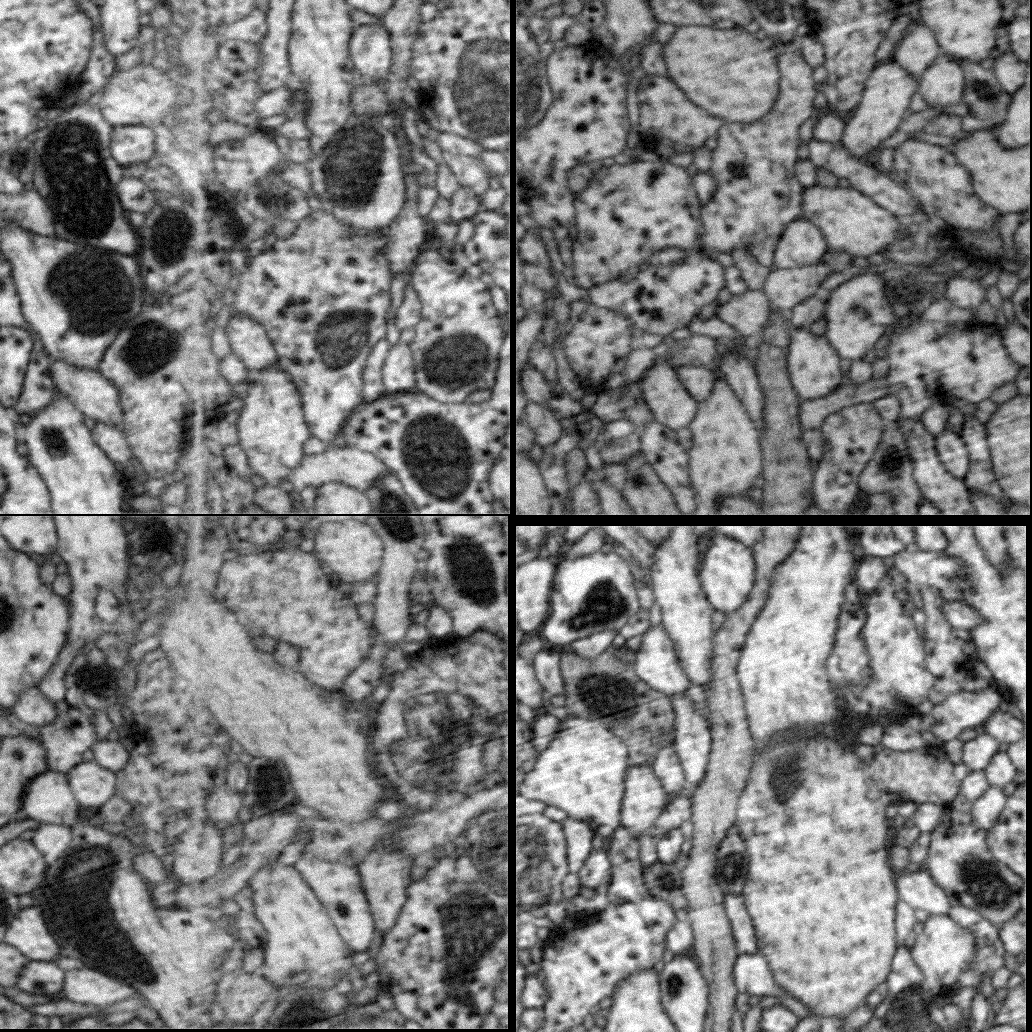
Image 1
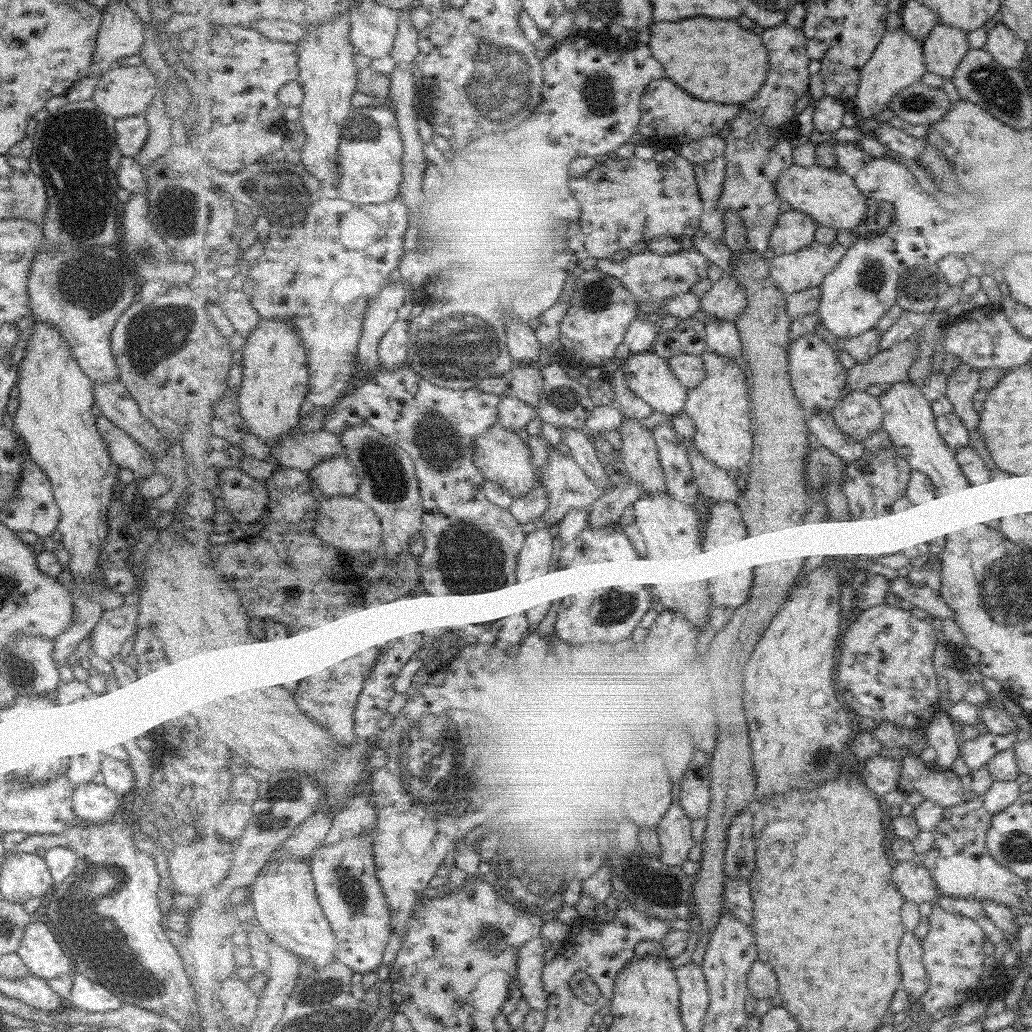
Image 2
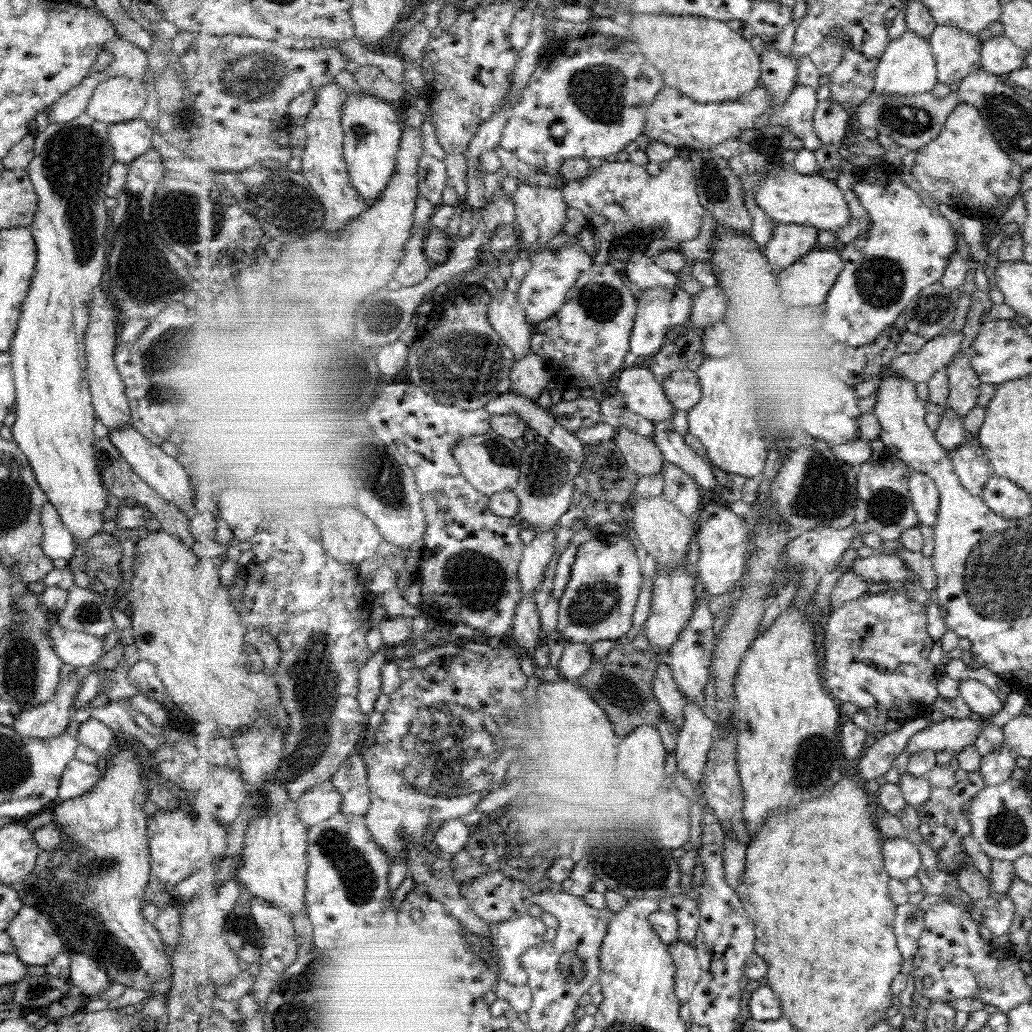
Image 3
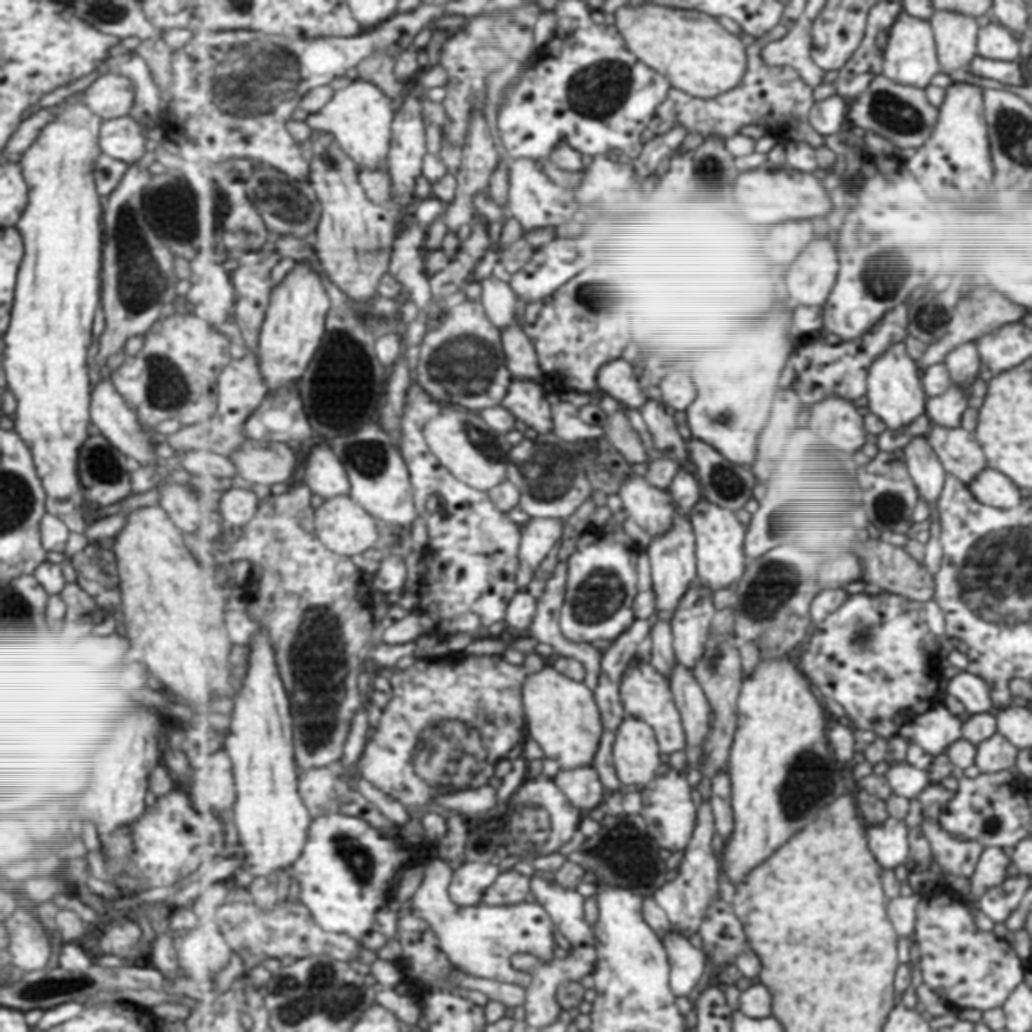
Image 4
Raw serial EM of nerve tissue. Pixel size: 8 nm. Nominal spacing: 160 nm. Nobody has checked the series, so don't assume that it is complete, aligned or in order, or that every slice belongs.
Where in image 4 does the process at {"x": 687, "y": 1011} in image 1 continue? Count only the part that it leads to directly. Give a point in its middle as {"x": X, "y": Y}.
{"x": 688, "y": 964}

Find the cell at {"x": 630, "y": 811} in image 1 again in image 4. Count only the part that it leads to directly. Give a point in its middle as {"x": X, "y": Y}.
{"x": 635, "y": 754}

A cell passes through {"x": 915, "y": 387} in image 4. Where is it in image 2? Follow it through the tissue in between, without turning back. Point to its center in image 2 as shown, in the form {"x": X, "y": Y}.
{"x": 1018, "y": 606}

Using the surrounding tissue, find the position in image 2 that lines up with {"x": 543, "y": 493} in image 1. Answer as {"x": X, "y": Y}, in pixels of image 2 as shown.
{"x": 542, "y": 478}

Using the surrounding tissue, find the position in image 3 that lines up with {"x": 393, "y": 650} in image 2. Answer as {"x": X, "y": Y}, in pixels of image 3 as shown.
{"x": 389, "y": 635}

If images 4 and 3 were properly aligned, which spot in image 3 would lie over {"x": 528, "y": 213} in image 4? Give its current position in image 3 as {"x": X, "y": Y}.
{"x": 528, "y": 213}

